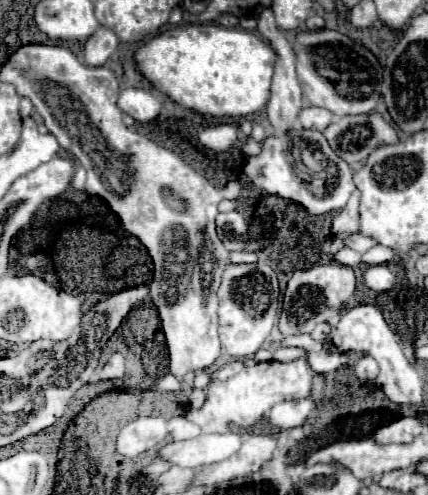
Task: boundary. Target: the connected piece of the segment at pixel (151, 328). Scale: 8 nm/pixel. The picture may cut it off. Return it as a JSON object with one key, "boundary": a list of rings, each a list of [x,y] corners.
{"boundary":[[[145,303],[141,307],[135,307],[125,323],[123,323],[123,335],[127,345],[145,343],[155,337],[155,333],[161,329],[161,319],[157,313],[157,307],[153,303]]]}

